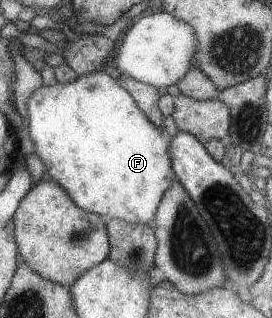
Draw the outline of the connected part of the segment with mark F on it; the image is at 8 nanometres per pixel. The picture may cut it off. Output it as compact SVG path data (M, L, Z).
M102 70L94 71L93 73L79 76L66 84L57 82L53 86L40 86L34 89L34 92L31 92L25 105L28 116L27 129L30 137L26 149L33 151L41 158L45 166L44 178L56 181L67 192L72 202L86 212L96 213L105 219L123 220L126 223L140 223L142 225L152 223L152 218L158 208L162 195L171 186L173 179L176 178L171 167L171 158L168 154L170 137L165 134L161 127L157 127L151 120L148 120L141 108L136 106L135 100L130 96L130 93L126 92L117 80L111 78Z

